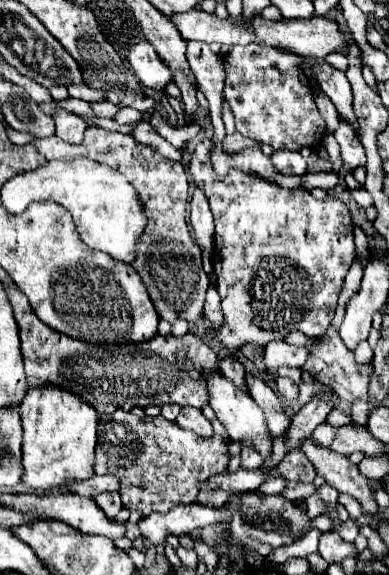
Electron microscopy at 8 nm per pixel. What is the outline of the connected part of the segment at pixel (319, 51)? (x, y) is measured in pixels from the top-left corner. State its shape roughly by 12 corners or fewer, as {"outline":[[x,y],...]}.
{"outline":[[251,18],[259,42],[303,58],[345,52],[325,18]]}

